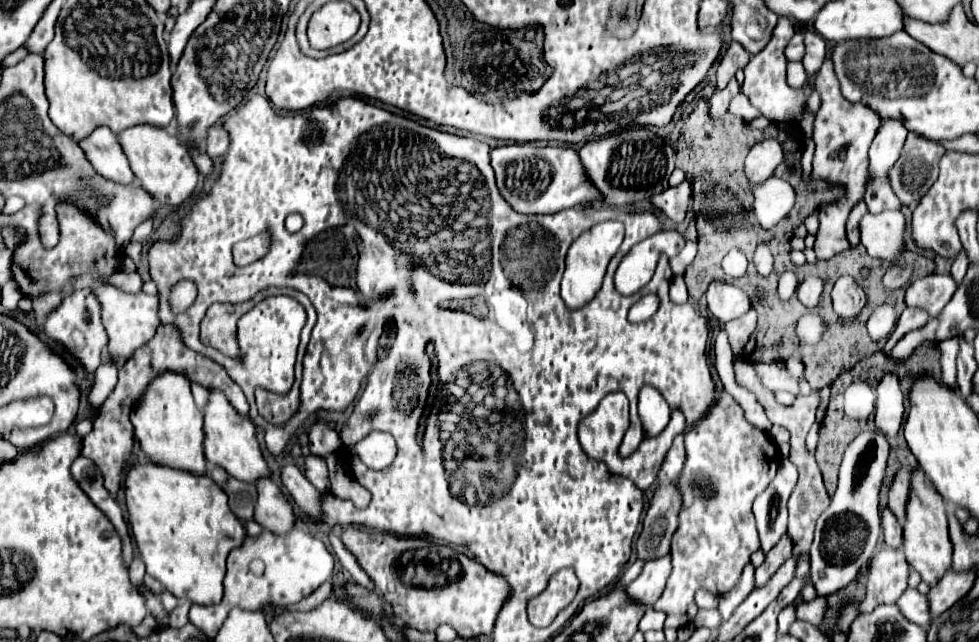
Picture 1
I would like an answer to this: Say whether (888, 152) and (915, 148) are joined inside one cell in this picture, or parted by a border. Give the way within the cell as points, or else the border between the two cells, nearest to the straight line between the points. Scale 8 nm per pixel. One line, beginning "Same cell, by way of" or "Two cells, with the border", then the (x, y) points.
Two cells, with the border (901, 206), (898, 196), (890, 185), (890, 171), (900, 158), (909, 132)

